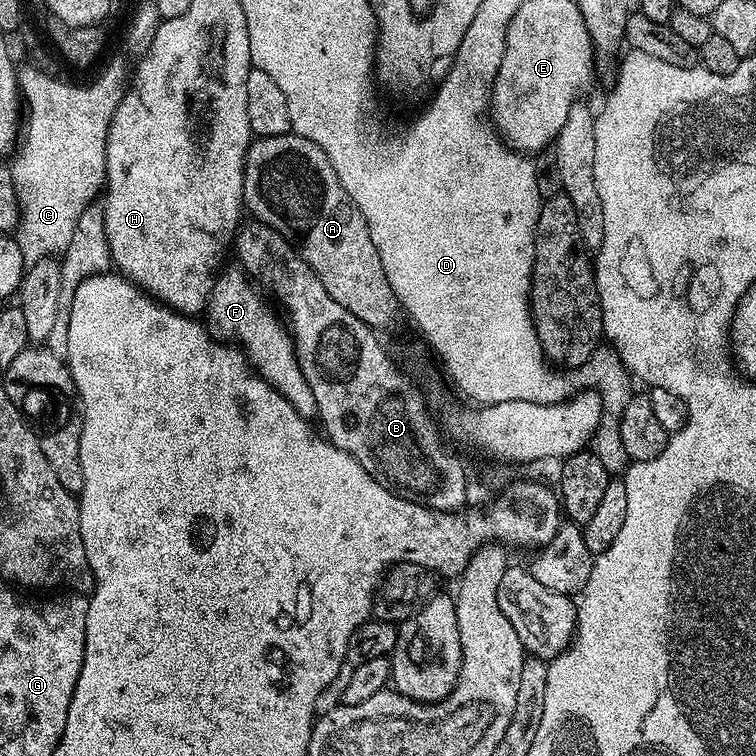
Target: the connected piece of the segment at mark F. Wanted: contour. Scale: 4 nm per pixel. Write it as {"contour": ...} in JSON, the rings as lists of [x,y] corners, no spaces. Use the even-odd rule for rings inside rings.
{"contour":[[[239,267],[227,268],[217,275],[212,287],[206,309],[207,327],[213,336],[239,345],[256,375],[274,386],[274,390],[283,394],[303,416],[315,417],[318,411],[314,390],[310,390],[310,382],[306,382],[306,374],[302,374],[300,369],[296,357],[296,341],[293,340],[291,331],[286,327],[285,321],[283,324],[264,305],[263,298],[251,288],[249,277]]]}

